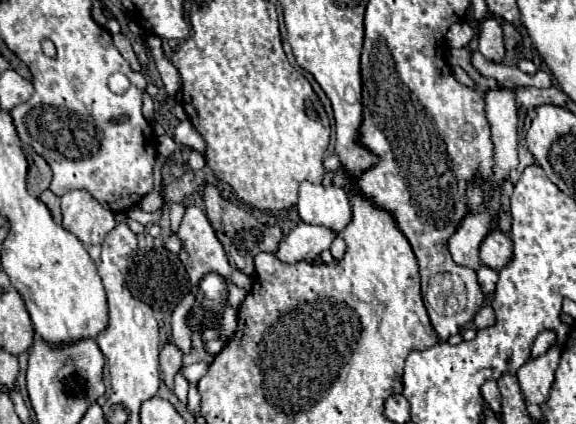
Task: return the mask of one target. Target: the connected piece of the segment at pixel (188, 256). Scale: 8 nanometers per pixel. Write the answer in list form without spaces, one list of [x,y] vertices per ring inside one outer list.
[[[191,205],[191,207],[185,209],[185,217],[183,217],[183,221],[181,221],[181,227],[179,227],[179,231],[177,231],[177,237],[181,239],[179,259],[181,259],[181,263],[185,265],[185,271],[189,273],[191,287],[193,287],[193,291],[185,297],[187,303],[193,303],[193,301],[195,301],[195,289],[199,287],[199,281],[201,281],[207,273],[217,273],[217,275],[221,275],[227,283],[233,283],[233,285],[237,285],[237,287],[241,287],[241,289],[247,289],[247,291],[251,289],[251,279],[249,279],[247,275],[243,275],[237,267],[231,267],[231,263],[229,263],[229,259],[227,259],[227,255],[225,255],[221,243],[217,241],[217,237],[215,237],[215,233],[213,233],[213,229],[211,229],[211,225],[209,225],[205,213],[203,213],[199,207]]]

